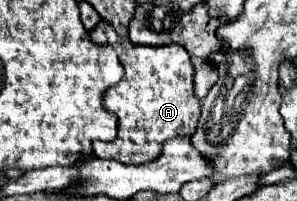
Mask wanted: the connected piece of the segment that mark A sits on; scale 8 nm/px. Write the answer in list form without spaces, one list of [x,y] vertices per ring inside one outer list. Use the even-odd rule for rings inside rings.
[[[101,22],[97,28],[93,28],[89,32],[91,40],[99,46],[113,46],[119,62],[125,68],[125,76],[123,80],[113,86],[111,90],[105,92],[105,108],[111,110],[117,120],[119,120],[119,132],[117,138],[113,142],[93,142],[93,152],[95,158],[109,158],[109,160],[117,160],[121,164],[145,164],[155,160],[161,150],[165,140],[173,138],[173,136],[193,136],[195,124],[197,124],[197,114],[201,110],[201,102],[193,92],[193,64],[191,58],[187,54],[187,50],[179,44],[169,44],[169,46],[133,46],[133,42],[129,42],[129,38],[119,36],[113,26],[109,26],[107,22]]]

